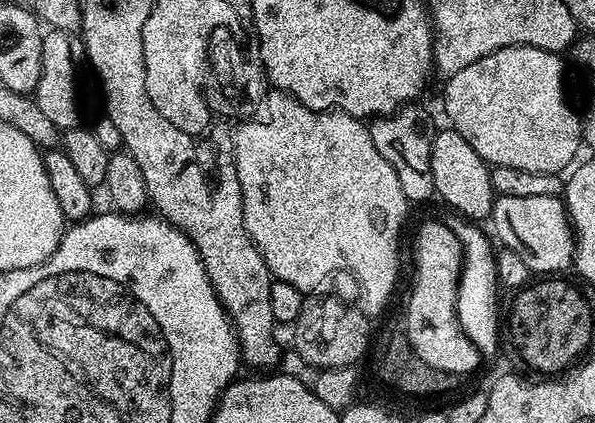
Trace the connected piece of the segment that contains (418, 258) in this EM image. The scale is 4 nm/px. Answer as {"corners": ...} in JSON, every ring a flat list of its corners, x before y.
{"corners":[[441,218,430,219,418,227,418,236,414,239,414,288,410,291,410,300,406,303,406,321,404,328,406,340,410,343,416,359,427,363,432,369,444,370,465,377,469,371,474,371,480,364,480,356,476,345,464,333,458,320,458,281,462,277,462,246,448,229,448,225]]}

